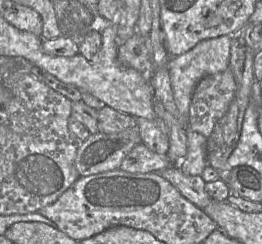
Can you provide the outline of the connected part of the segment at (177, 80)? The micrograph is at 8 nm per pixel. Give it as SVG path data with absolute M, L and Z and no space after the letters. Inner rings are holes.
M227 35L227 36L219 36L216 38L202 40L198 42L192 49L185 52L184 54L170 58L167 68L170 75L173 95L180 114L182 115L184 120L187 120L187 128L188 128L190 103L196 85L205 76L220 73L228 69L230 65L230 51L231 51L231 36Z

